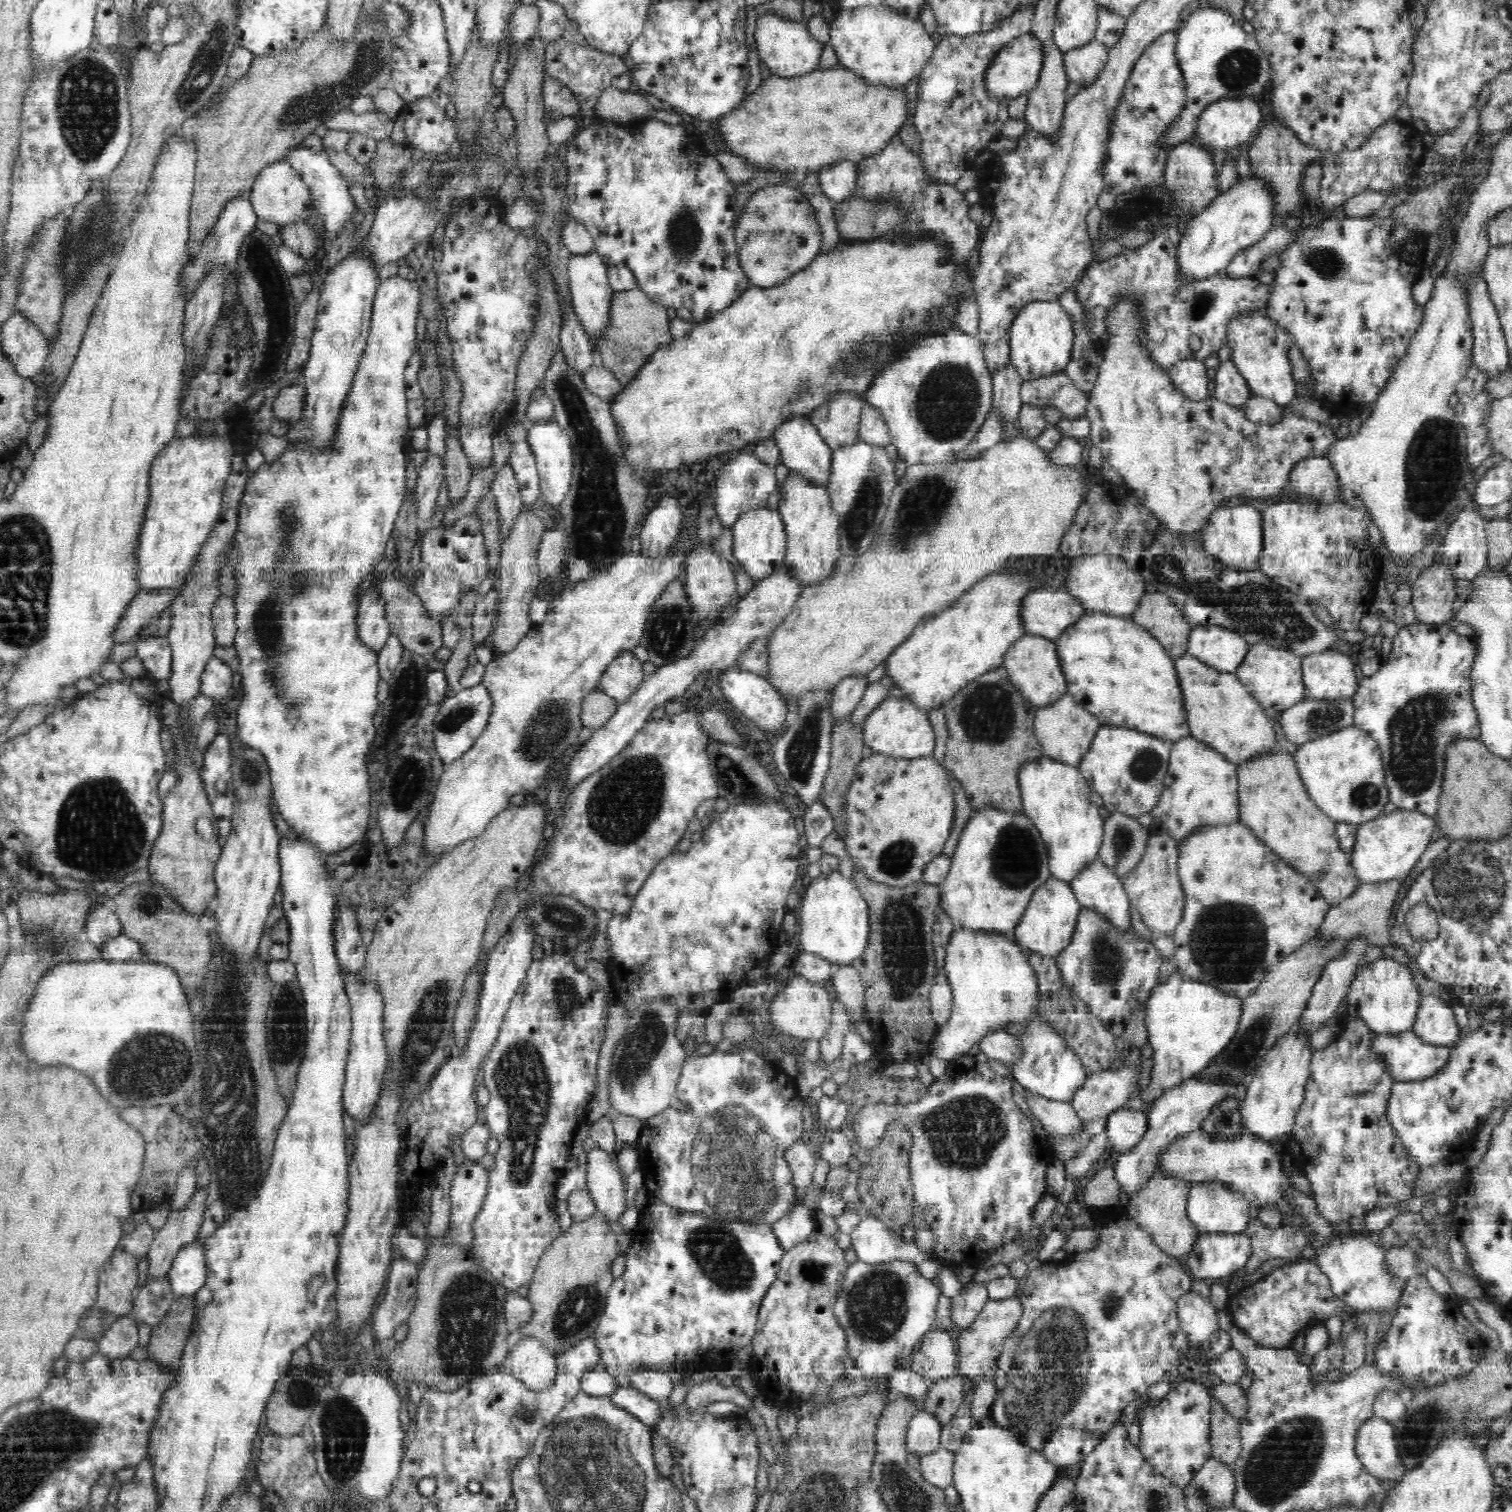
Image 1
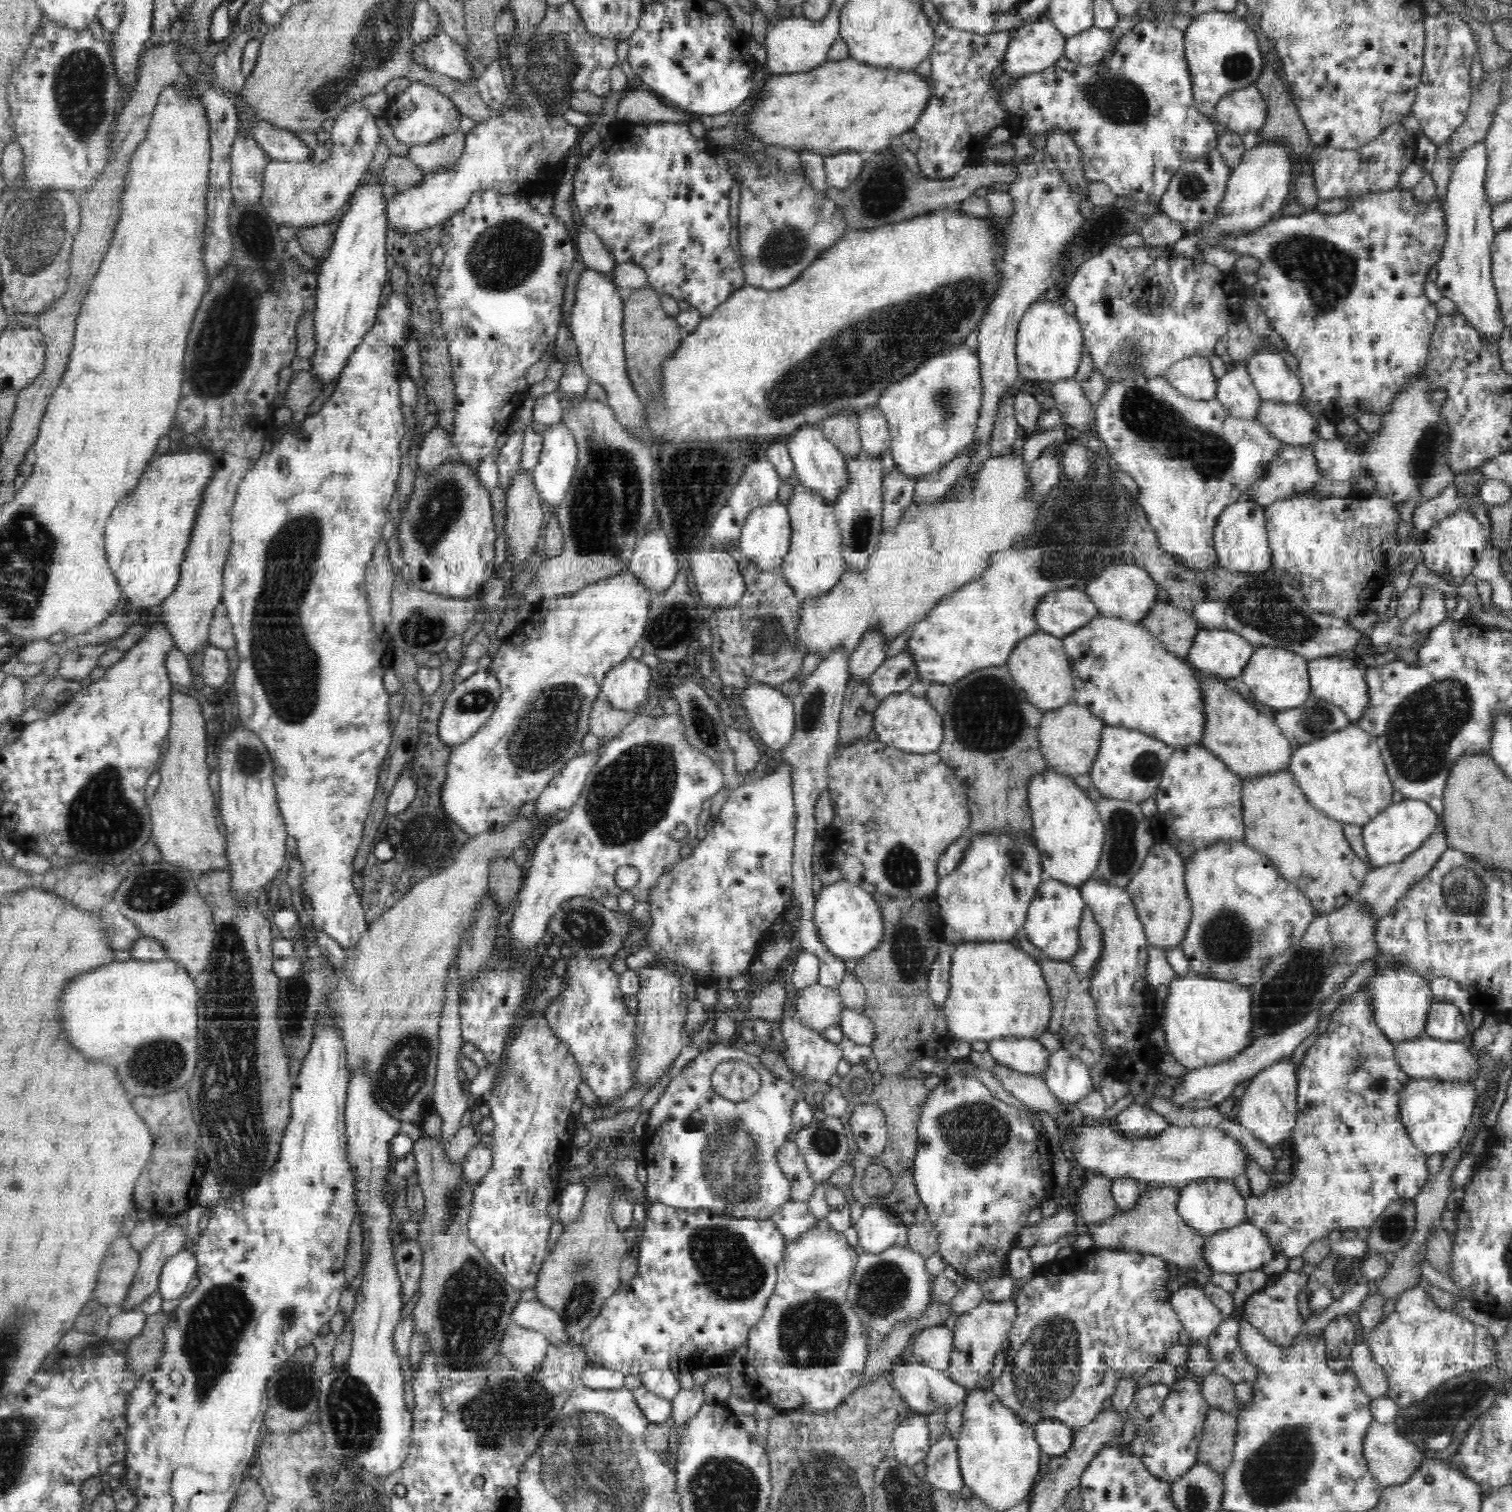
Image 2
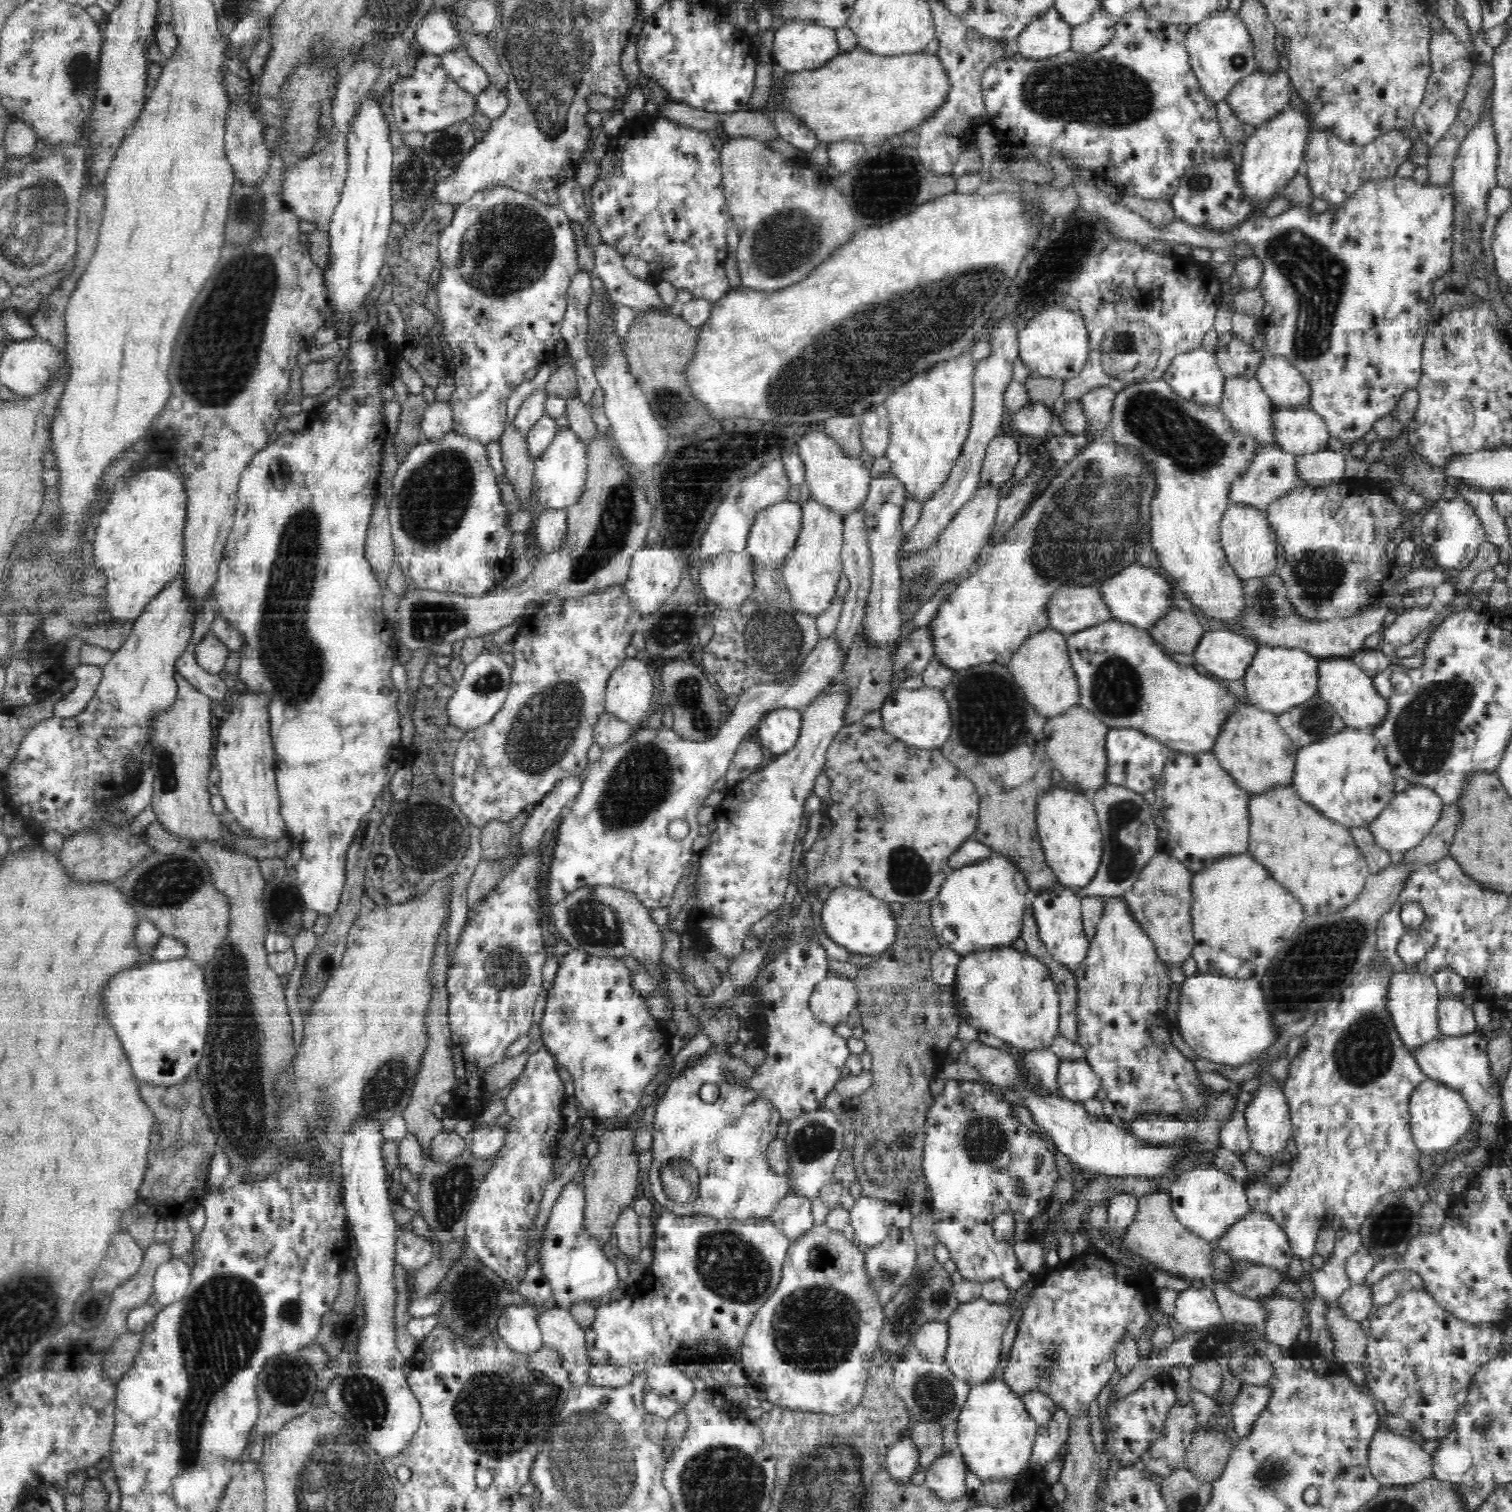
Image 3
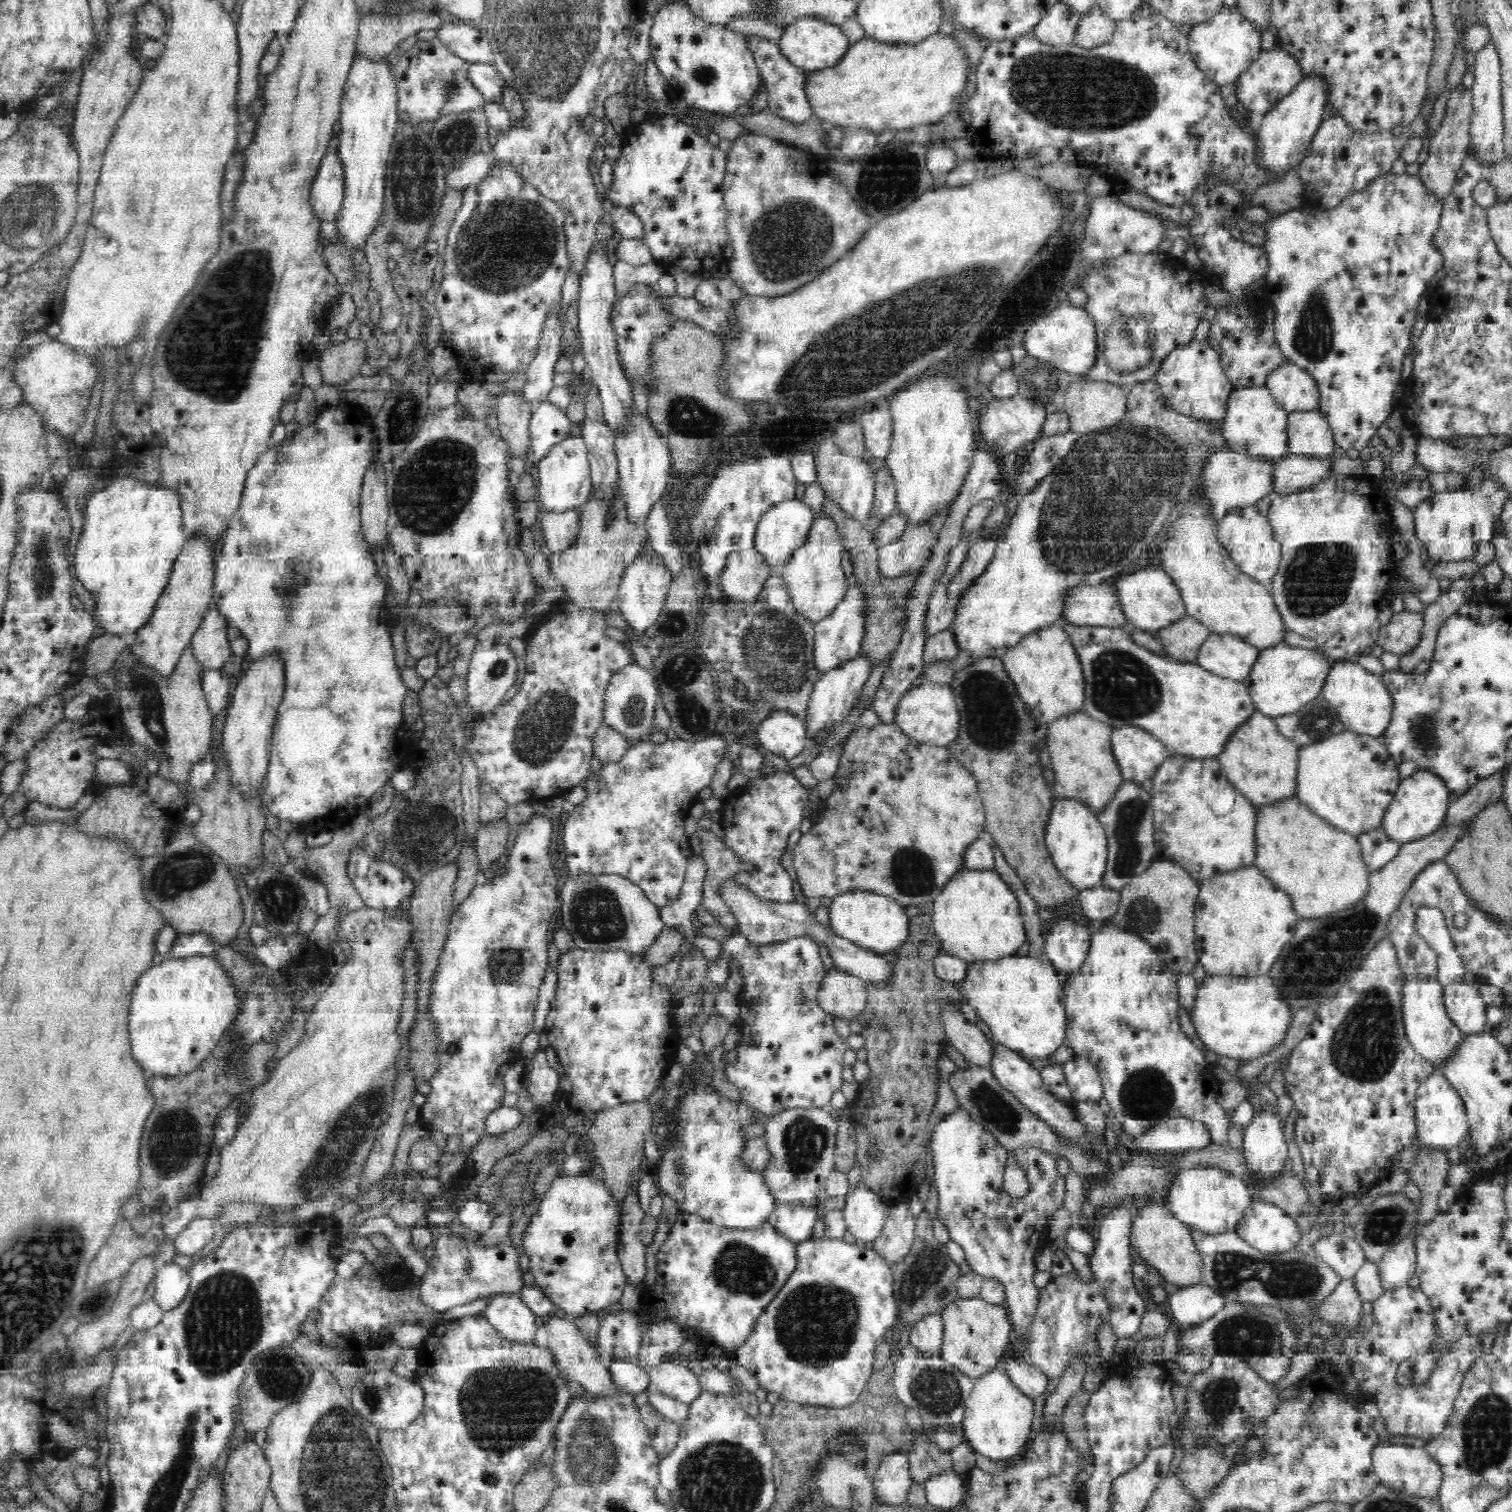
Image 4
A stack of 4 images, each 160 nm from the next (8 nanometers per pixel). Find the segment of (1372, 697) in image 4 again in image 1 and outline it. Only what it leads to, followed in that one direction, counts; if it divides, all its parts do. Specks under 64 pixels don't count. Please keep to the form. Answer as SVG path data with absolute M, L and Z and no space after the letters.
M1344 648L1338 651L1324 651L1303 657L1302 679L1305 684L1307 699L1353 700L1359 685L1354 671L1354 662Z

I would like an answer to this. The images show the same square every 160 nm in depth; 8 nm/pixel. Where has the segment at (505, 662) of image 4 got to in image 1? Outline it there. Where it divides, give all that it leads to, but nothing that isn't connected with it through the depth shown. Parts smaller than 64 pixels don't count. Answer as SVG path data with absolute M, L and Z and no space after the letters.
M484 684L462 688L460 692L456 692L454 696L448 697L441 703L441 708L433 722L433 733L435 752L438 753L444 764L452 764L456 758L474 746L475 740L478 740L488 724L492 706L489 689Z

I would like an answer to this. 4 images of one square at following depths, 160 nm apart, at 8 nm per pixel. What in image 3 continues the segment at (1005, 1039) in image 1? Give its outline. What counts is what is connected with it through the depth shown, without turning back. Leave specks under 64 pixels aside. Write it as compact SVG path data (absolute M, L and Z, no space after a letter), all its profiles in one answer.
M1049 1048L1041 1051L1024 1052L1022 1066L1040 1080L1040 1085L1050 1092L1058 1094L1058 1069L1062 1060Z

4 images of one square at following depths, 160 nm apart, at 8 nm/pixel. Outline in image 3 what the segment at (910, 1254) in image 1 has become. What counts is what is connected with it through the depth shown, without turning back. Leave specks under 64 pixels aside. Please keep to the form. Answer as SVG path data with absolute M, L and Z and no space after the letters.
M861 1195L850 1210L850 1224L857 1243L868 1247L880 1244L892 1228L906 1228L914 1218L907 1205L896 1205L879 1195Z

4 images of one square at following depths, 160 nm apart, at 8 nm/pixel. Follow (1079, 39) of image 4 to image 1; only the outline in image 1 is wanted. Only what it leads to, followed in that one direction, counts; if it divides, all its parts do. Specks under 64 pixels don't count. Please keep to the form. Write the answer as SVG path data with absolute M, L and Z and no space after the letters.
M1096 39L1080 48L1063 53L1063 63L1068 81L1074 84L1093 86L1109 59L1109 49Z

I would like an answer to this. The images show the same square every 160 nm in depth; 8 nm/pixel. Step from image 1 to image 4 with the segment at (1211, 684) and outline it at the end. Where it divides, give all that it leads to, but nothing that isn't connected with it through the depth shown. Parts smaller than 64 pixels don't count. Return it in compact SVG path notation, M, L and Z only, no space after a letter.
M1256 712L1233 732L1218 759L1222 772L1232 786L1260 808L1293 798L1296 794L1300 746L1280 734L1274 717Z

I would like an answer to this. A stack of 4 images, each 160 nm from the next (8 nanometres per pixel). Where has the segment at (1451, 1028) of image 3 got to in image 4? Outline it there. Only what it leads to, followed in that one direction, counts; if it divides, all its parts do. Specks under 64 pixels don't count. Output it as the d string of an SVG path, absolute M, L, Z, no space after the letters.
M1464 981L1448 984L1443 991L1446 1012L1461 1032L1468 1035L1483 1032L1487 1004L1480 992Z

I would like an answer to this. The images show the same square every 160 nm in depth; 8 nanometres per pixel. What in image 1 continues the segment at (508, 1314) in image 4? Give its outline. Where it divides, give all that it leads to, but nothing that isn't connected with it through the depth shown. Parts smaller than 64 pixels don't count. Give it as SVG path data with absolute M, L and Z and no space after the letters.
M516 1337L509 1345L511 1373L526 1385L526 1389L541 1392L552 1385L556 1371L555 1354L553 1354L537 1337Z

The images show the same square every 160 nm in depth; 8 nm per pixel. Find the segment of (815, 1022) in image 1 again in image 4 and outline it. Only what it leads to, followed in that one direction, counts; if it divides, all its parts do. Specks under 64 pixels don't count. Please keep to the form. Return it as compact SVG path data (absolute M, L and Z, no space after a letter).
M833 969L822 980L821 990L817 992L817 1003L833 1017L853 1020L866 1006L867 995L866 984L860 978Z

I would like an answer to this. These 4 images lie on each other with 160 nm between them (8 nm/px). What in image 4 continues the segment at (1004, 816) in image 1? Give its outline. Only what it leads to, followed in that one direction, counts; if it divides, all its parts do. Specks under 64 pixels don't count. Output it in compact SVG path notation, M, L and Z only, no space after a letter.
M996 869L960 870L933 901L932 924L941 951L965 960L968 965L979 960L998 960L1018 955L1026 942L1016 895L1002 880Z

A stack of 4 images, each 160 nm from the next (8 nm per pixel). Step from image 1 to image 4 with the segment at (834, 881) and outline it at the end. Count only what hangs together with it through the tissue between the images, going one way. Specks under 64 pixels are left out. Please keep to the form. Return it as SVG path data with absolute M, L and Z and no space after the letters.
M859 890L839 894L830 905L829 916L830 928L836 935L878 954L898 949L910 936L910 918L905 907L882 893Z

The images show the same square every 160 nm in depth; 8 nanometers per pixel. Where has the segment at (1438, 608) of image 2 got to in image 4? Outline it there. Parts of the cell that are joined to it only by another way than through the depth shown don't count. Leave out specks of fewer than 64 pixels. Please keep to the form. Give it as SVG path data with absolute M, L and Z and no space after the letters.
M1401 611L1379 630L1374 645L1403 657L1421 642L1424 617L1422 612Z

